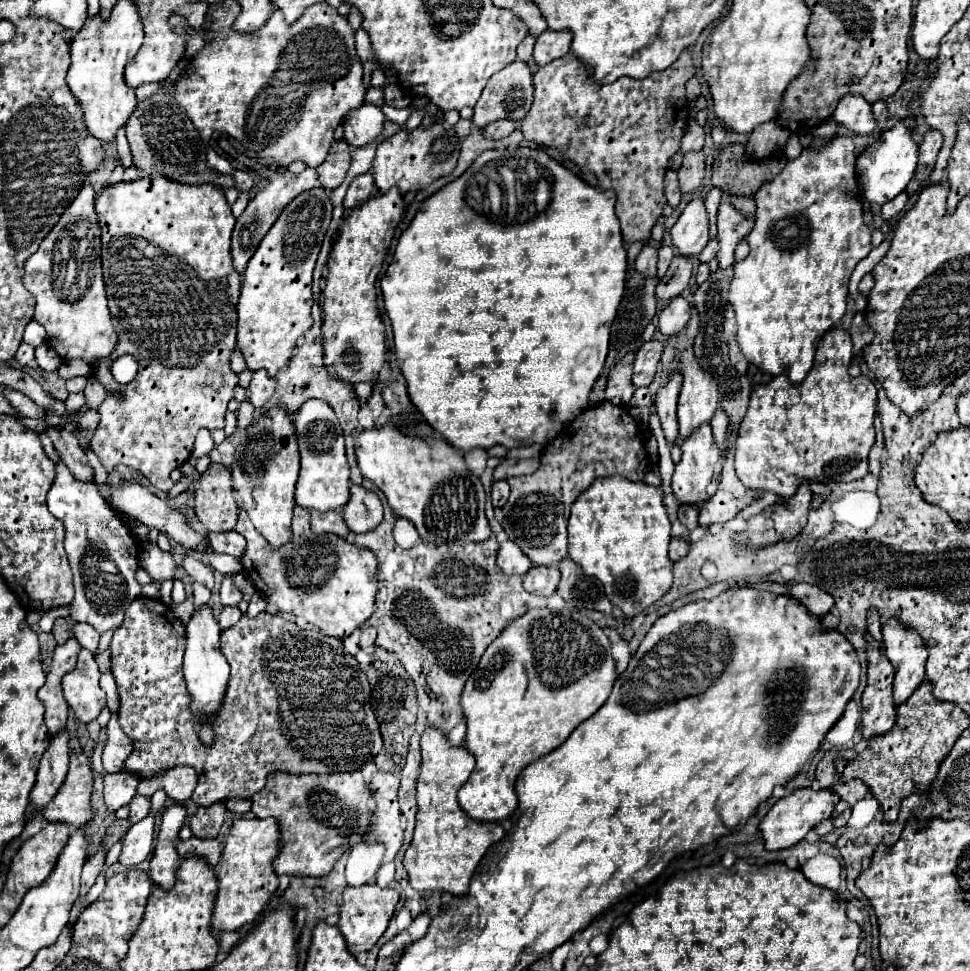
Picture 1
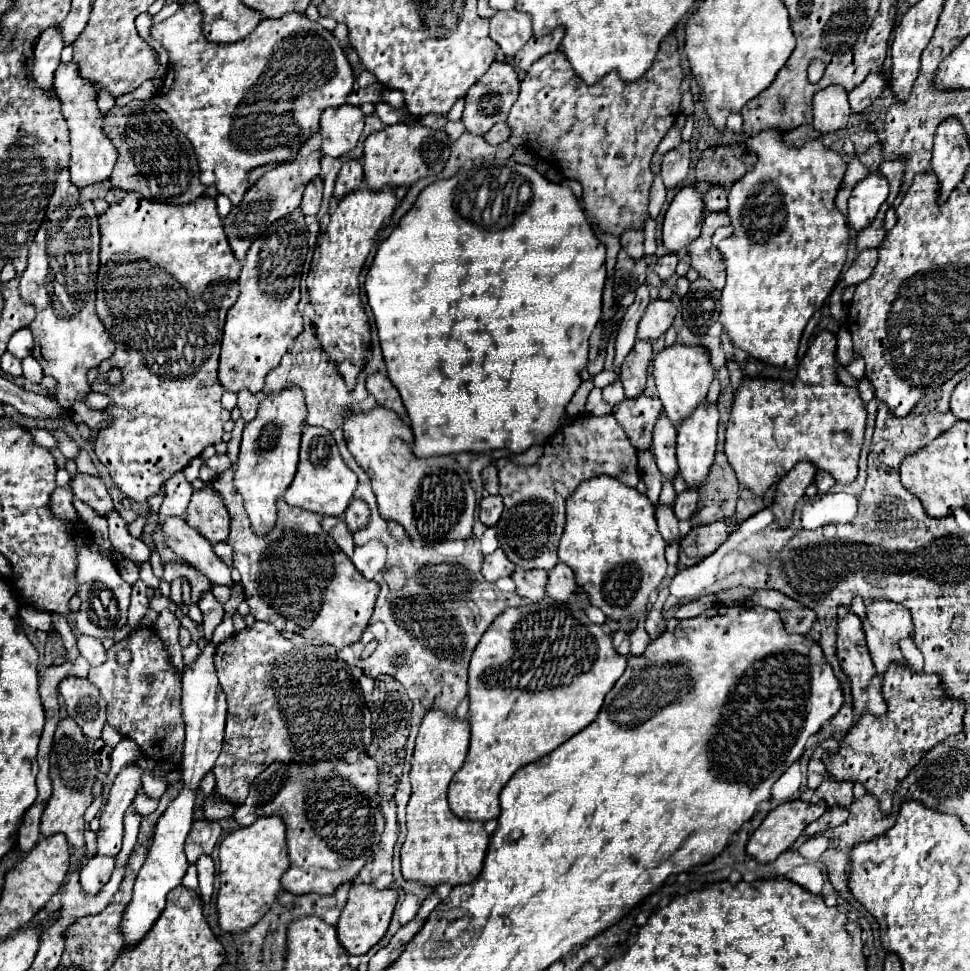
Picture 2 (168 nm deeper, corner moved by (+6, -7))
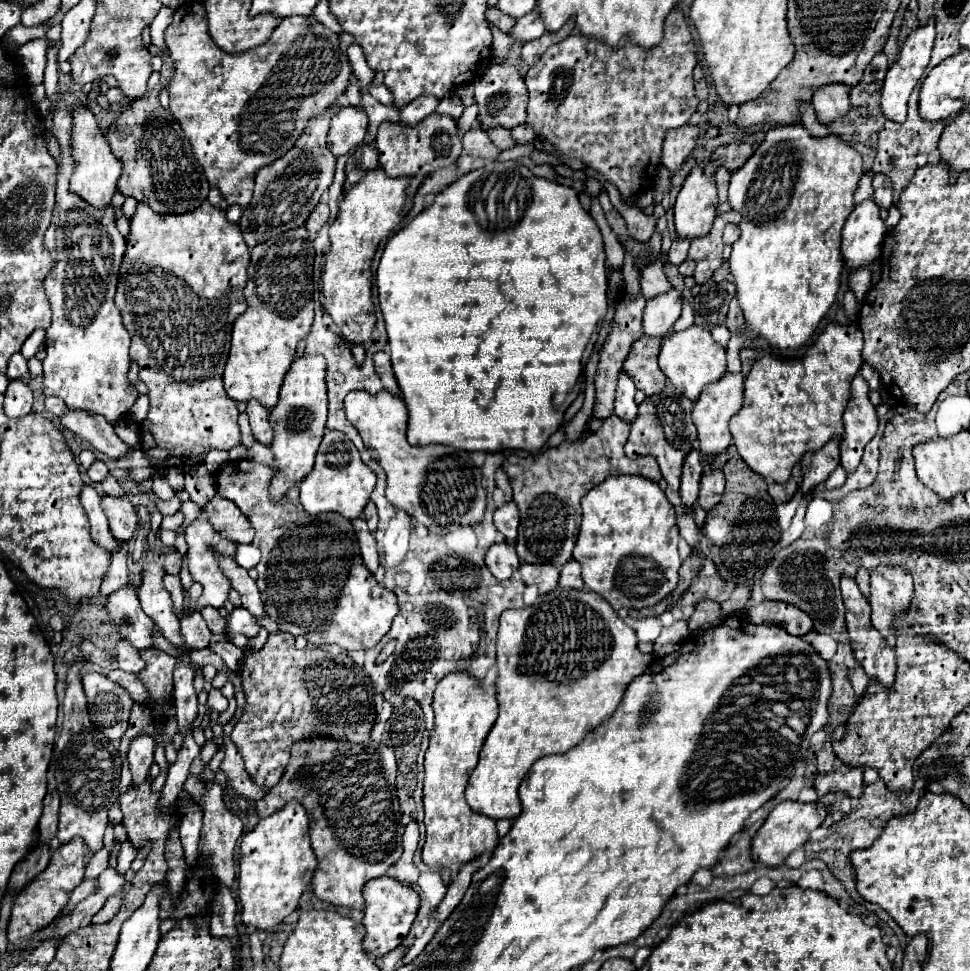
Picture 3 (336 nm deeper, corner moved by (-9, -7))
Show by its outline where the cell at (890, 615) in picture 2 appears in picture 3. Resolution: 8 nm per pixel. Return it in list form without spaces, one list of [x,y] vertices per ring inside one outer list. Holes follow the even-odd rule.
[[[878,566],[870,572],[870,606],[872,626],[882,632],[892,632],[894,614],[910,604],[914,596],[912,576],[900,566]]]

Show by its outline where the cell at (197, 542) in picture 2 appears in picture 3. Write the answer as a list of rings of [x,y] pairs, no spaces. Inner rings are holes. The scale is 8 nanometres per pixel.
[[[220,556],[220,566],[222,566],[222,572],[230,578],[232,582],[232,588],[240,594],[242,598],[242,606],[252,612],[254,618],[264,618],[266,616],[266,610],[264,610],[264,604],[260,600],[260,592],[258,592],[258,586],[256,582],[248,576],[248,572],[244,568],[240,568],[232,558],[228,556]]]

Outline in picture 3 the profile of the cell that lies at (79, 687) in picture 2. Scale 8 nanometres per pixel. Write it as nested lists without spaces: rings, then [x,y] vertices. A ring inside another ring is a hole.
[[[98,672],[84,674],[82,684],[88,698],[92,724],[96,724],[108,740],[120,740],[128,728],[130,712],[134,706],[130,694],[120,684],[110,682],[108,676]]]

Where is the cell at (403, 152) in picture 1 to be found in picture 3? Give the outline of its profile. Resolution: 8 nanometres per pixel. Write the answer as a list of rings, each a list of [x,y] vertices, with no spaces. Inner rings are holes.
[[[432,114],[416,126],[406,126],[402,122],[382,122],[376,136],[376,150],[380,154],[380,168],[388,176],[412,176],[418,172],[426,176],[434,170],[452,166],[462,152],[462,142],[456,122],[450,116]]]

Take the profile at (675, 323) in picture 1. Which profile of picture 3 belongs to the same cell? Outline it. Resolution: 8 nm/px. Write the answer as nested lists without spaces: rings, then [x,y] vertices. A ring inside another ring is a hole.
[[[678,290],[658,294],[646,302],[644,308],[644,332],[648,336],[668,336],[672,324],[678,320],[682,310],[682,296]]]

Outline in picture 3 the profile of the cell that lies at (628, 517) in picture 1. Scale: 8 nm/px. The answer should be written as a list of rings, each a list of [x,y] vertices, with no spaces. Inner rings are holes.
[[[608,476],[582,498],[582,524],[574,546],[574,560],[582,566],[582,580],[588,590],[602,594],[616,610],[622,606],[640,610],[658,604],[676,588],[678,568],[682,564],[678,556],[678,538],[676,510],[668,502],[664,490],[660,490],[658,482],[644,476]]]

